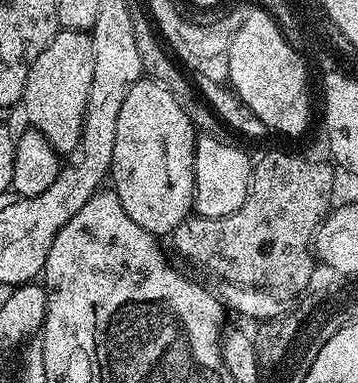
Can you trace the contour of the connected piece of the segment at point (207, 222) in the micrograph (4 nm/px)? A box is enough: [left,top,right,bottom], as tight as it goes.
[174,152,335,293]

